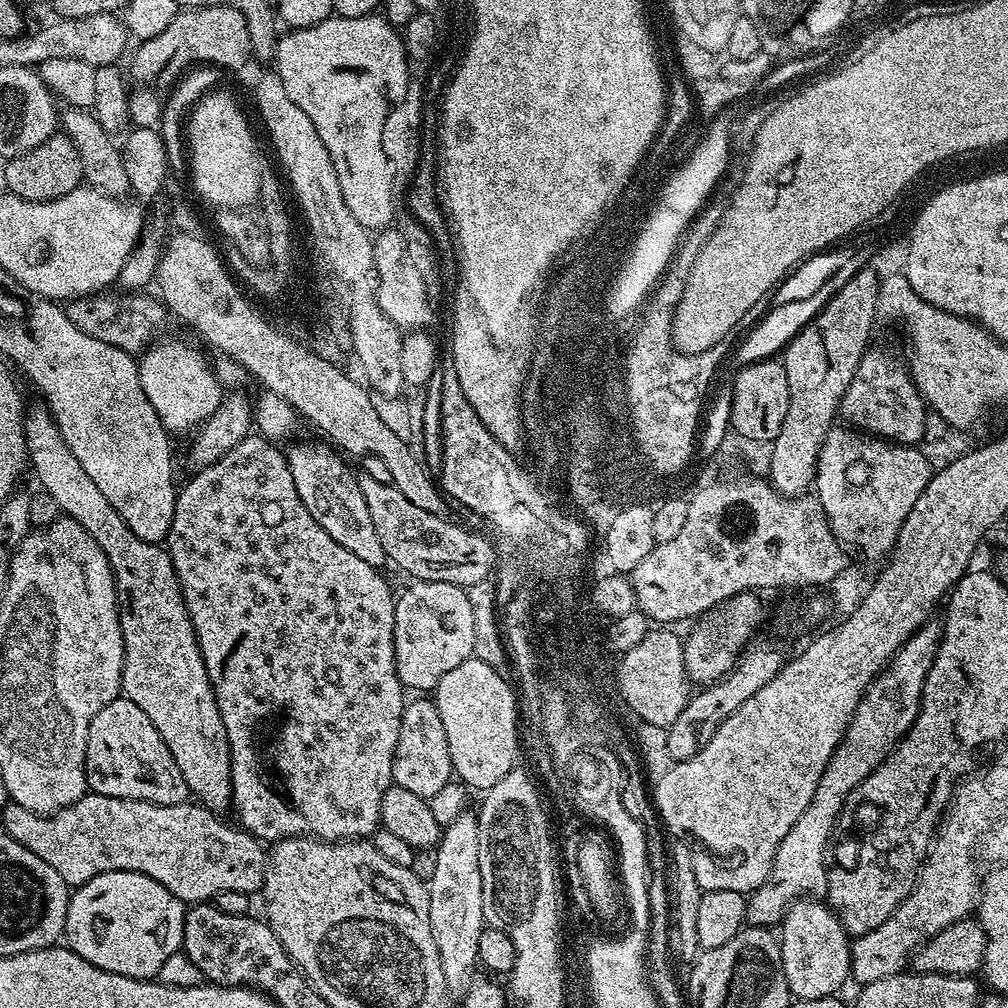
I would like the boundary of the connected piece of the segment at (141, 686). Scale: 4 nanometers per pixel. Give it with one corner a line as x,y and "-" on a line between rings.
29,403
25,407
24,433
28,464
40,483
37,485
58,502
63,515
78,522
78,526
102,546
110,562
124,643
120,683
123,695
154,722
154,730
162,734
166,750
174,754
174,762
178,762
178,770
182,770
182,778
186,778
189,793
205,808
224,814
232,808
226,726
222,726
222,714
204,669
202,650
167,547
138,538
138,534
122,522
122,514
110,506
102,490
94,486
90,474
82,470
82,462
74,458
74,450
66,446
47,404

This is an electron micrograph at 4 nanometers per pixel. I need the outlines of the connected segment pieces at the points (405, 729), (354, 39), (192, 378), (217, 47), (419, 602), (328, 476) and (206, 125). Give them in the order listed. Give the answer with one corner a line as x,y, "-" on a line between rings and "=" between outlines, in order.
412,698
404,705
402,722
398,726
398,744
394,746
392,783
410,794
418,794
428,800
442,786
453,779
450,762
450,746
446,746
446,730
442,727
442,714
438,714
435,703
428,698
=
373,14
366,18
342,18
338,15
331,15
328,19
318,22
309,28
297,28
281,35
276,43
274,57
274,71
280,77
282,86
286,86
286,94
290,94
290,99
299,106
308,117
310,122
314,122
314,130
318,130
318,135
322,137
322,142
326,145
326,151
330,153
330,162
334,162
334,171
338,173
338,186
342,186
342,198
346,198
346,206
350,206
350,214
358,218
358,222
363,228
369,230
387,229
393,222
392,211
396,208
396,184
392,181
394,171
391,161
388,160
382,148
383,123
386,122
387,115
390,114
393,105
399,103
407,92
408,79
410,75
410,61
408,52
404,48
401,33
392,25
384,21
383,15
=
164,340
161,344
156,342
139,357
138,363
142,390
146,398
150,398
150,406
154,406
162,426
168,433
176,434
176,432
188,432
191,428
192,431
199,429
200,425
210,418
210,414
218,410
222,399
222,385
213,372
210,360
207,360
194,345
187,344
184,340
=
228,2
222,6
177,11
176,17
170,26
166,26
166,30
162,30
162,34
154,34
154,38
141,40
135,46
131,79
136,79
137,85
153,90
171,89
193,66
216,65
221,70
228,70
240,68
247,60
253,59
246,18
242,18
239,8
=
417,580
409,583
404,593
396,596
394,610
394,662
396,673
405,689
416,694
431,693
442,682
445,674
450,674
454,666
473,659
474,650
474,610
470,610
470,598
467,591
450,582
=
304,440
301,444
294,445
292,449
287,449
290,474
294,474
298,498
302,498
314,522
318,522
318,526
322,526
322,530
326,530
326,534
330,534
330,538
338,542
338,546
346,546
346,550
362,558
362,562
370,562
370,566
380,568
385,563
386,557
378,533
374,530
374,521
370,518
366,500
362,496
362,490
359,489
357,473
351,472
339,460
341,457
327,443
324,444
=
228,92
205,93
186,117
186,152
190,157
190,178
197,197
208,196
221,204
242,204
255,196
256,178
262,173
256,157
256,140
242,109

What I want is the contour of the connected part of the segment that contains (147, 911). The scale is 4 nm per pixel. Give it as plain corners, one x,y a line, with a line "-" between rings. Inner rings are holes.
107,872
90,878
81,888
69,895
66,910
66,926
63,939
74,954
86,958
98,970
110,970
110,974
122,974
135,980
156,980
170,954
181,951
184,943
184,901
174,898
162,882
146,878
137,872

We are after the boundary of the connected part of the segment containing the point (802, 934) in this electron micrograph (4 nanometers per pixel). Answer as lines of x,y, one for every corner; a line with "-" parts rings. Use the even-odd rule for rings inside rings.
801,898
796,900
784,915
778,928
780,953
782,954
782,970
786,974
788,991
795,999
826,998
837,995
844,983
849,983
852,970
852,945
846,929
840,924
836,913
827,903
816,898

